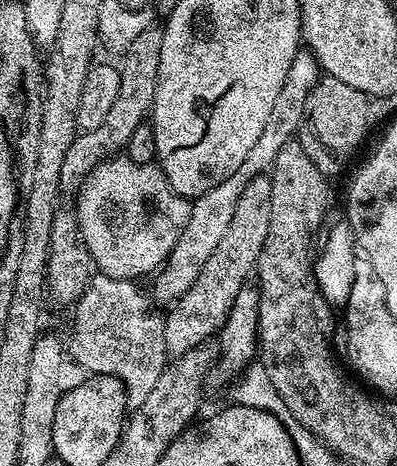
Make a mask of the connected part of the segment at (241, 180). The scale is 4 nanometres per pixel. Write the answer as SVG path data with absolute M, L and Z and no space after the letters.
M299 50L295 60L291 62L290 71L287 72L282 91L279 92L278 99L275 100L274 107L271 108L271 114L267 116L266 127L263 128L262 135L258 140L255 140L255 146L247 152L247 159L227 180L223 180L210 192L204 193L203 196L192 201L187 226L179 236L179 240L176 241L175 248L169 254L163 269L154 277L156 280L151 294L156 303L159 301L166 306L176 303L193 286L201 268L213 255L213 251L226 233L243 189L255 176L268 173L272 169L281 148L292 141L293 132L300 125L302 127L306 99L320 77L321 69L316 58L313 57L312 51Z

